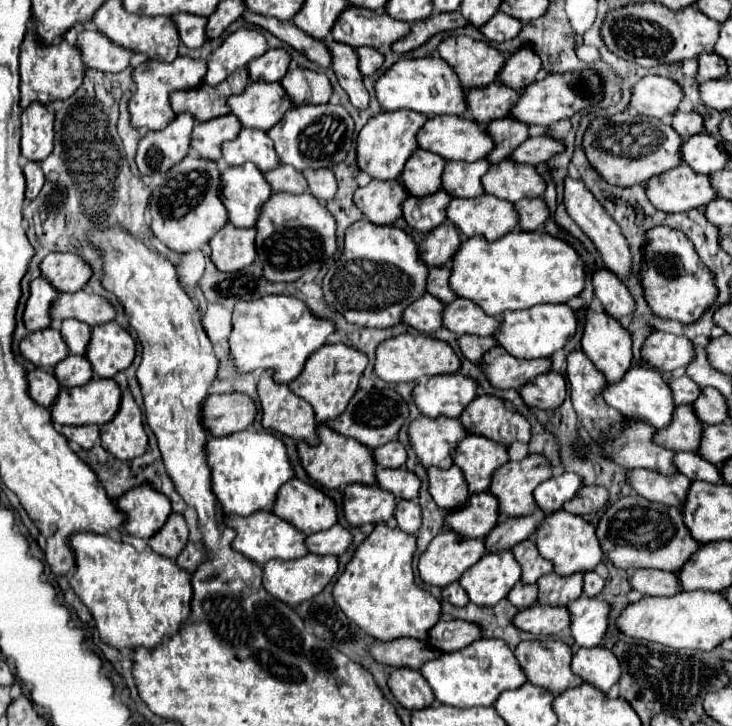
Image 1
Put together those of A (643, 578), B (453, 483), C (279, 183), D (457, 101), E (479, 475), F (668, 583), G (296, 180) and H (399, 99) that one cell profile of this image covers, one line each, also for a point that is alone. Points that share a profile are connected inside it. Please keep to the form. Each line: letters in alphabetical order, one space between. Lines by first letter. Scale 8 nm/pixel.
A F
B
C G
D H
E

